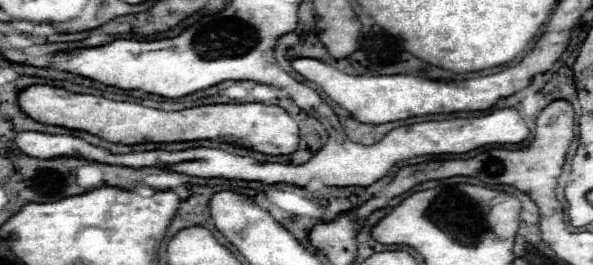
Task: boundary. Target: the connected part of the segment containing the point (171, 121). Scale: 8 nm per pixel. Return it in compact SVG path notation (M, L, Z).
M32 85L18 93L20 109L34 121L46 125L60 125L66 129L88 131L112 143L172 143L172 141L224 141L240 147L250 147L268 155L290 155L298 147L296 121L276 105L264 103L228 103L228 105L202 105L182 111L160 111L141 103L112 101L98 95L70 93L62 87Z

